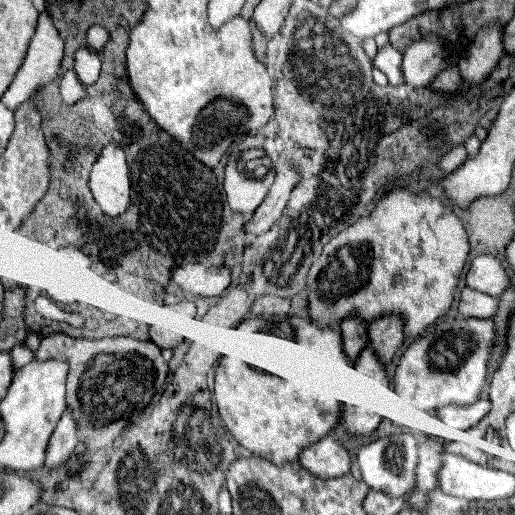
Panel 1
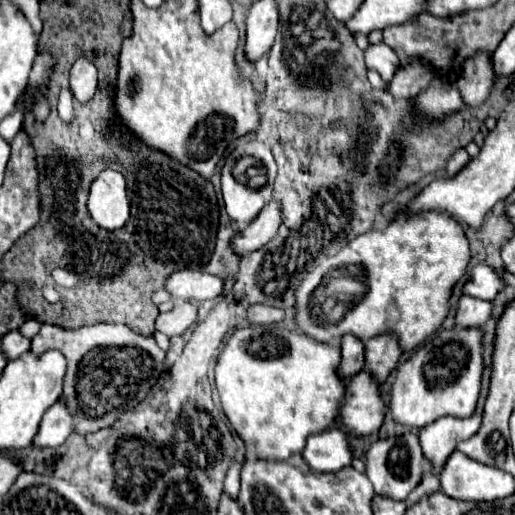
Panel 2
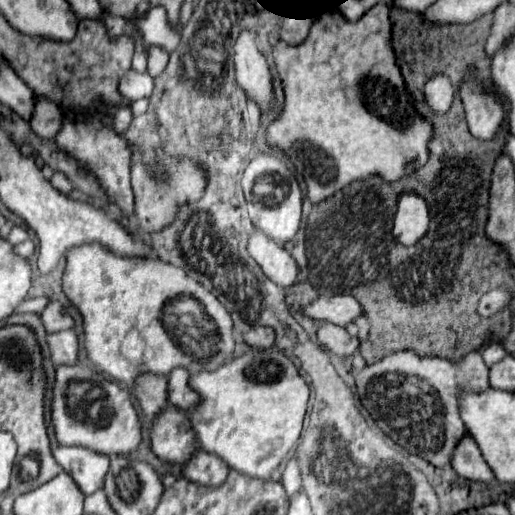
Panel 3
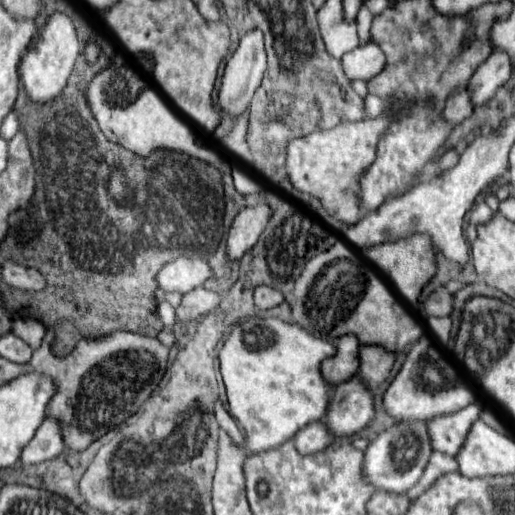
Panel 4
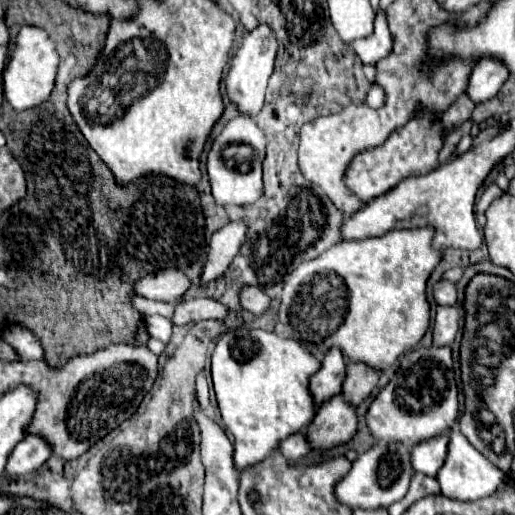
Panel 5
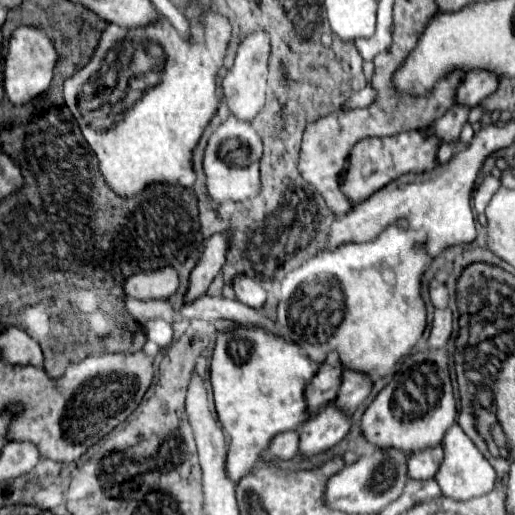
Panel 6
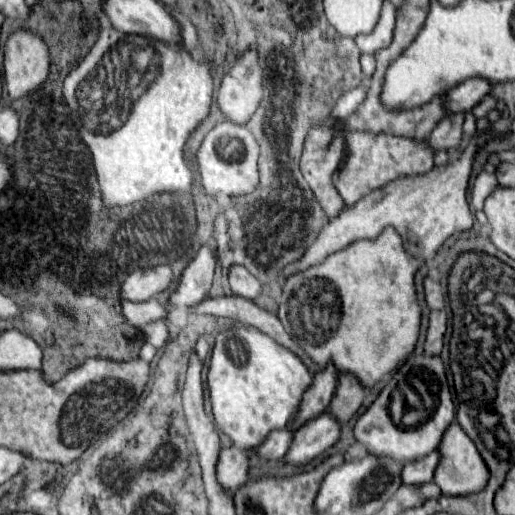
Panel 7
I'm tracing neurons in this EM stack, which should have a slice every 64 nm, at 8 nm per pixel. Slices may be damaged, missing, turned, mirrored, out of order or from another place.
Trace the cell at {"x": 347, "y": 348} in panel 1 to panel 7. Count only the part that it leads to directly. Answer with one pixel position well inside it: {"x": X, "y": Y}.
{"x": 316, "y": 400}

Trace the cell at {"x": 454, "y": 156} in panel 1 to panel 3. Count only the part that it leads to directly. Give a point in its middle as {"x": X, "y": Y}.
{"x": 58, "y": 180}

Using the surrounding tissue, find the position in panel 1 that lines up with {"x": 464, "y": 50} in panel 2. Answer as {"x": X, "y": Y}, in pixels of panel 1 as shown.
{"x": 468, "y": 38}

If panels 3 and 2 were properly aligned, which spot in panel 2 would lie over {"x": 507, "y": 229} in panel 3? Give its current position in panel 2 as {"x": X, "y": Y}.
{"x": 13, "y": 212}

